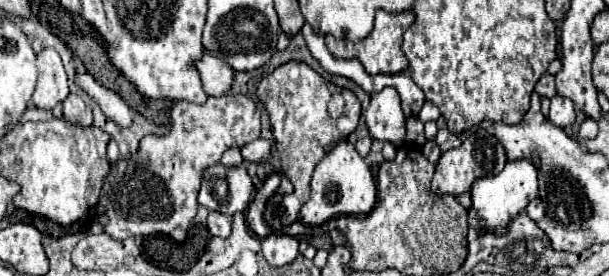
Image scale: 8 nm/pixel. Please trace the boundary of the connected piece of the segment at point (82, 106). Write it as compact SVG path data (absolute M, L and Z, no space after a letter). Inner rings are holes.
M70 93L64 99L62 105L64 105L64 119L66 121L82 125L82 127L90 127L92 125L92 111L90 111L90 107L84 103L84 99L80 95Z

